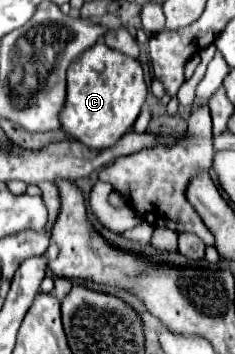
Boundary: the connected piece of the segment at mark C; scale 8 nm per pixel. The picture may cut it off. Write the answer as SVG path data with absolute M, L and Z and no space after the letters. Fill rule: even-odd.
M99 41L67 69L67 99L59 113L61 129L89 149L113 147L135 123L147 97L141 65Z

